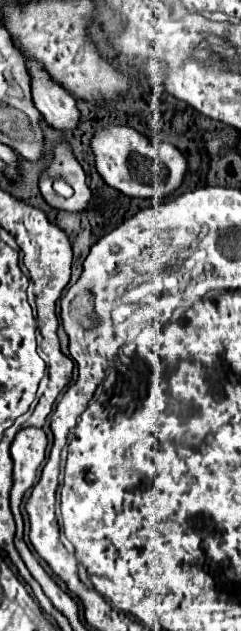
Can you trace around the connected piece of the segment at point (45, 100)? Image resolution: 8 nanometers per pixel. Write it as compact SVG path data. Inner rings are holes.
M24 52L22 56L32 78L34 104L42 112L44 122L60 132L76 130L80 124L80 110L76 108L76 100L64 88L52 82L38 62L28 58Z

